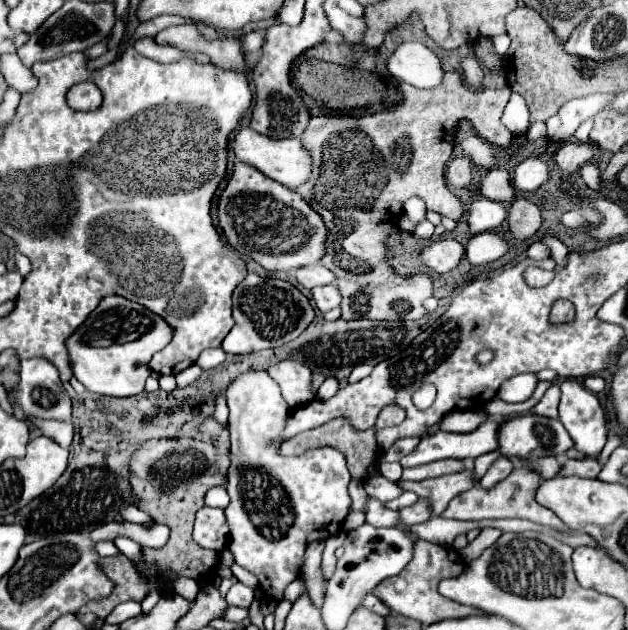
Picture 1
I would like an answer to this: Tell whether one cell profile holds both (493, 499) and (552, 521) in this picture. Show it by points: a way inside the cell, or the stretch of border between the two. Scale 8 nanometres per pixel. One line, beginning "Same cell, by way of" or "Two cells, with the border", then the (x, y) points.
Same cell, by way of (522, 511)

